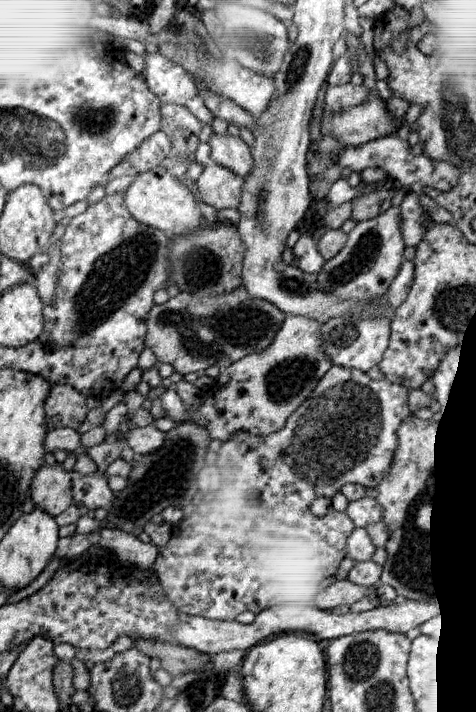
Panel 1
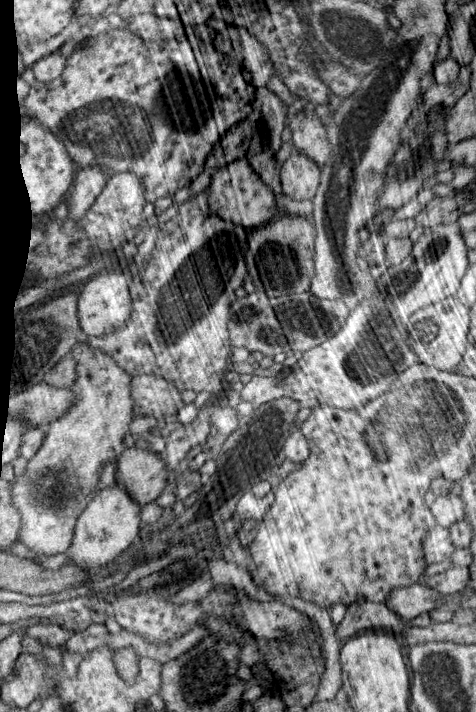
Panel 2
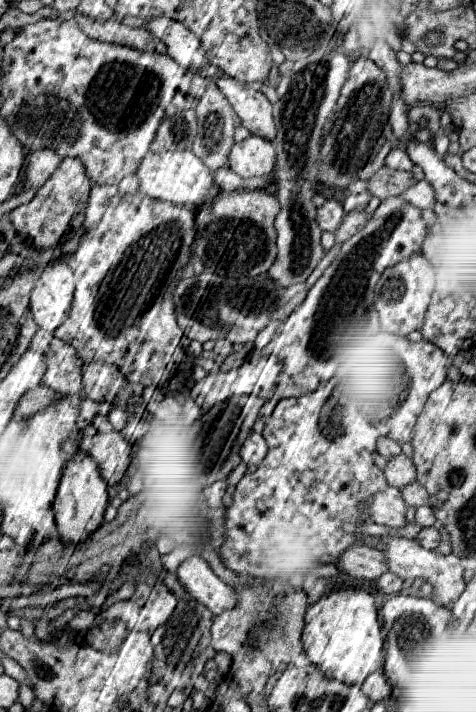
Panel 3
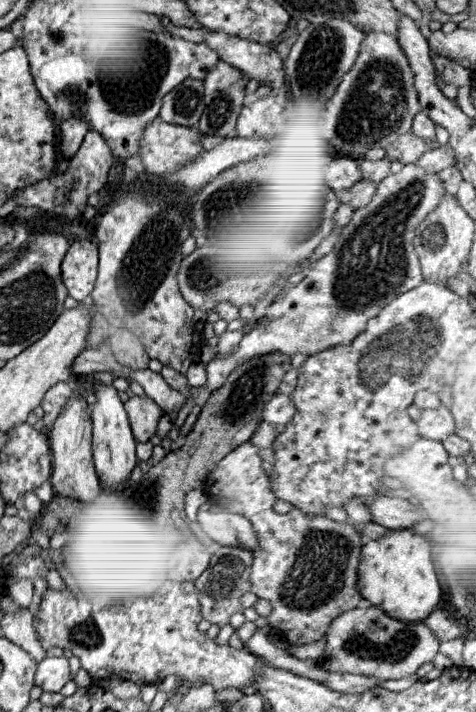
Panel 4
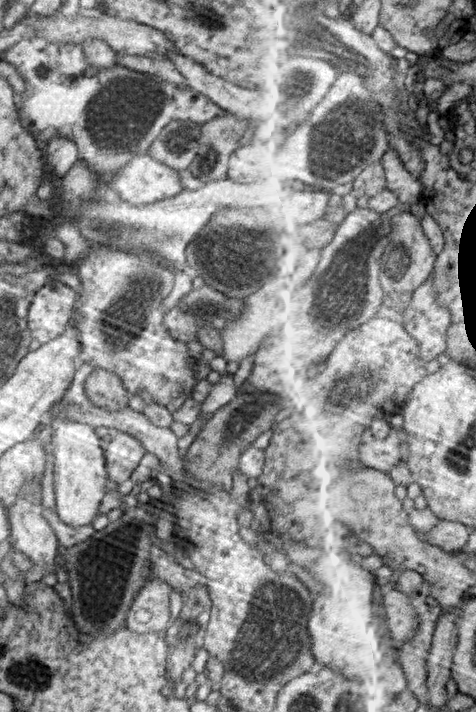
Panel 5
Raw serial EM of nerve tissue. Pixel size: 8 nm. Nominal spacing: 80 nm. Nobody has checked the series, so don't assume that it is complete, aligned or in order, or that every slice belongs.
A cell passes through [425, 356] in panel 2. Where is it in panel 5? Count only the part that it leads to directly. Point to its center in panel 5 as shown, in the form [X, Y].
[408, 261]

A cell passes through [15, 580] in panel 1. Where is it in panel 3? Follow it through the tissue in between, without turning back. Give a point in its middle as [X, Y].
[80, 504]

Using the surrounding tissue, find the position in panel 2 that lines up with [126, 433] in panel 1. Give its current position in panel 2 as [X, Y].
[220, 415]

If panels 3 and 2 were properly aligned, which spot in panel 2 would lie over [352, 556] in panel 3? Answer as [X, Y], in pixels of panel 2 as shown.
[388, 589]

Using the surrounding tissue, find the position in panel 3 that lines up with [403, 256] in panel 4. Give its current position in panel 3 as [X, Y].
[367, 300]

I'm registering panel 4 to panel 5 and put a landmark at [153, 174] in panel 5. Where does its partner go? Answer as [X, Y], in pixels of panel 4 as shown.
[160, 136]

